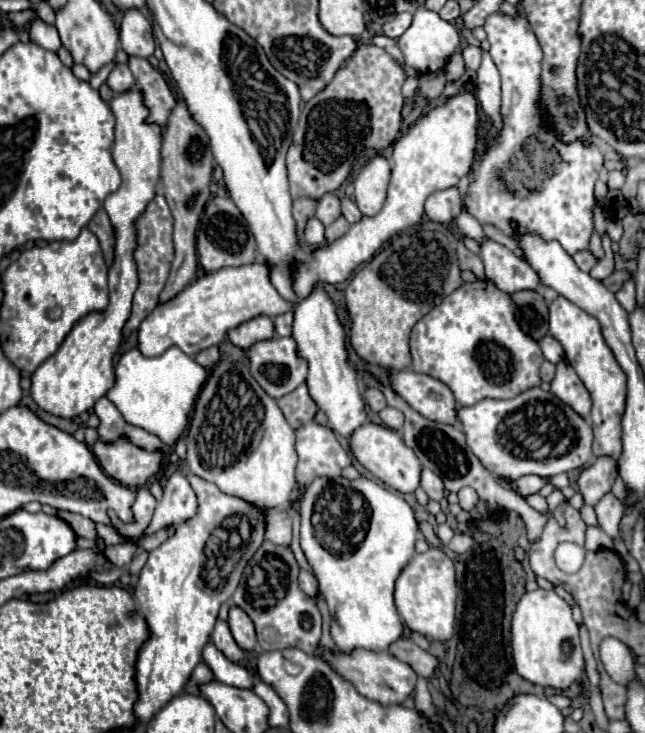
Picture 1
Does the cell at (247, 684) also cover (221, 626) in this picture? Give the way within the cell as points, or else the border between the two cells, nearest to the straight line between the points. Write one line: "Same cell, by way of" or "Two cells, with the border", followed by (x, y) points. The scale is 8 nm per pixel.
Two cells, with the border (210, 643), (213, 643), (215, 645), (215, 648), (217, 648), (217, 650), (220, 650), (229, 660), (232, 660), (236, 663), (243, 662)

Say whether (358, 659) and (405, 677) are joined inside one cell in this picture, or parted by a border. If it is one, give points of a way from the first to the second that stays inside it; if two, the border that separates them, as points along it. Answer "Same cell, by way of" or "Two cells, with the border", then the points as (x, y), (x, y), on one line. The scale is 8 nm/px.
Same cell, by way of (397, 670)

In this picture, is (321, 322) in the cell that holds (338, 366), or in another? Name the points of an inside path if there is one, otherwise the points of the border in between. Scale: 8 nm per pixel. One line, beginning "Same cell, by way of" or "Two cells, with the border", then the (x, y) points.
Same cell, by way of (322, 345)

